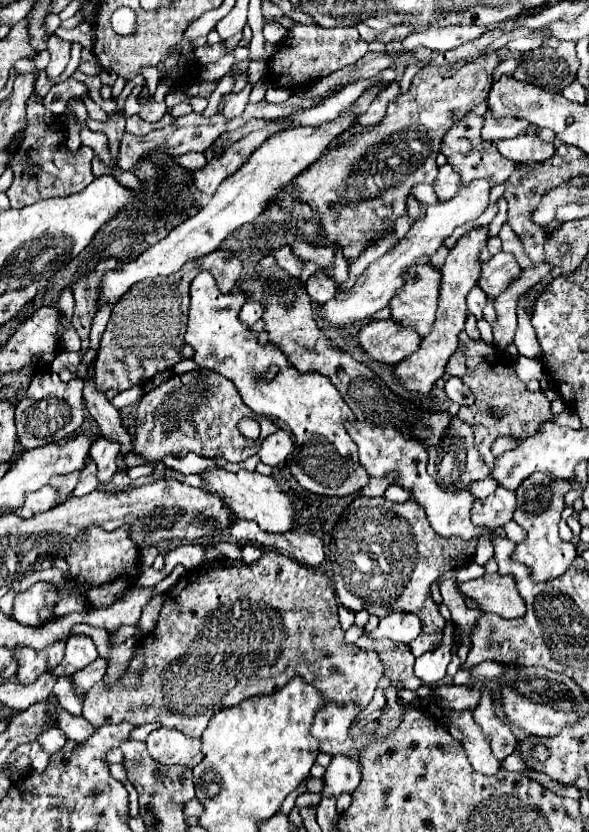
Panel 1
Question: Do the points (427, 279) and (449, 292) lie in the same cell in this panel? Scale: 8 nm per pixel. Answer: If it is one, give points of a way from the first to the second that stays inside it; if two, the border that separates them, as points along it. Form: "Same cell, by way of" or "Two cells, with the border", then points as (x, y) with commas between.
Two cells, with the border (422, 337), (428, 336), (432, 332), (433, 324), (435, 323), (435, 314), (439, 299), (439, 288), (441, 279), (440, 270)

